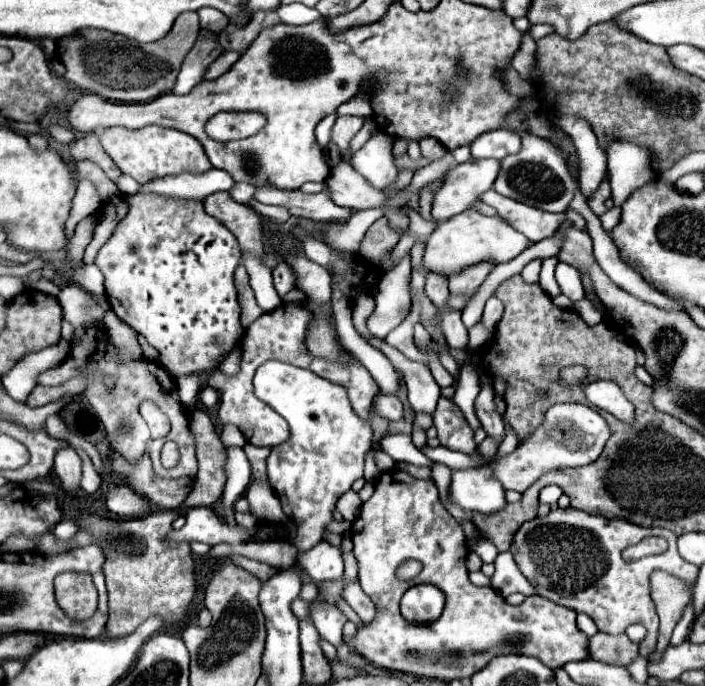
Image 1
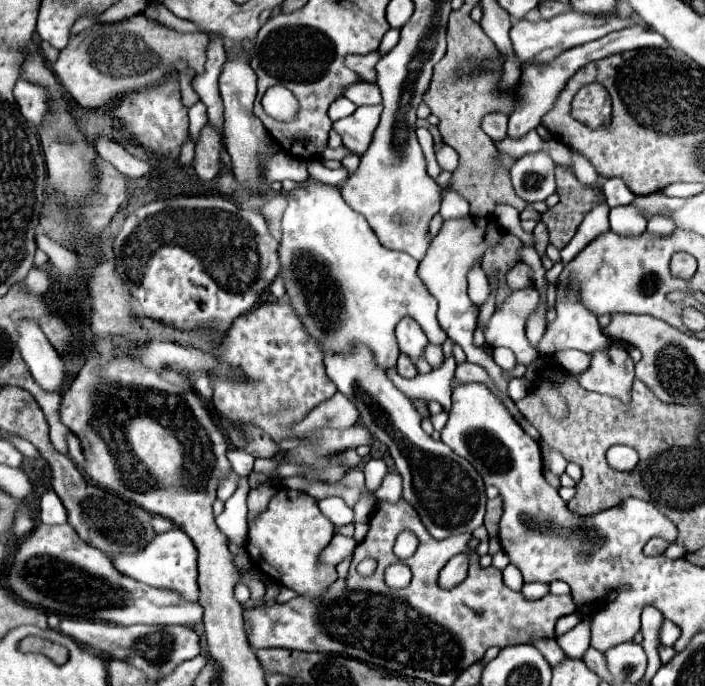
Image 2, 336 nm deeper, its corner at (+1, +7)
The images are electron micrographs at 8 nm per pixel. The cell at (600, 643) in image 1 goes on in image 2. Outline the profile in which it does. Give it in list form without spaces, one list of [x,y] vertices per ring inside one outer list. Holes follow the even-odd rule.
[[[587,614],[573,630],[569,630],[563,636],[557,636],[559,646],[563,648],[563,652],[569,658],[577,658],[581,660],[589,648],[589,640],[591,640],[591,618],[593,614]]]

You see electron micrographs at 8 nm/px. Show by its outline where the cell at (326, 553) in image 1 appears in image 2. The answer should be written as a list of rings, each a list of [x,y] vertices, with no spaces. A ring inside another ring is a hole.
[[[335,534],[333,540],[319,554],[319,562],[321,564],[329,564],[329,566],[337,566],[339,562],[343,562],[345,558],[349,558],[353,554],[355,546],[357,546],[357,542],[353,538]]]

